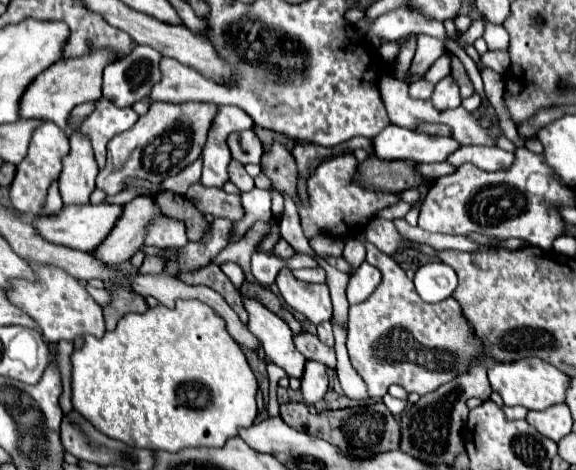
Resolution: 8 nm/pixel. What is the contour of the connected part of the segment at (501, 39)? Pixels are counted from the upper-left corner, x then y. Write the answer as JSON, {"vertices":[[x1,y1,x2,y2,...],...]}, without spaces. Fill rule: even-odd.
{"vertices":[[486,24,486,32,484,32,484,40,488,44,488,50,498,50,498,48,508,48,508,34,504,30,504,26,496,26,496,24]]}

